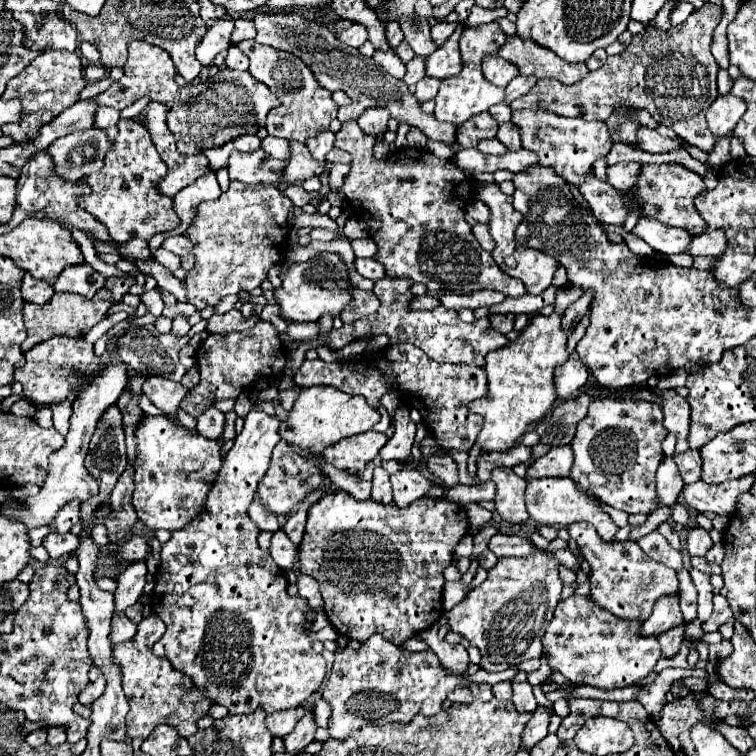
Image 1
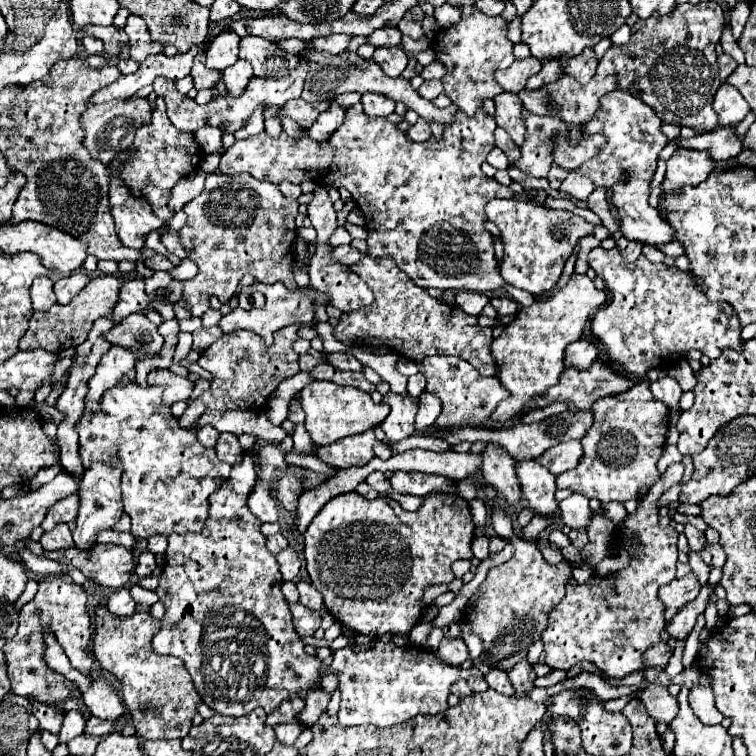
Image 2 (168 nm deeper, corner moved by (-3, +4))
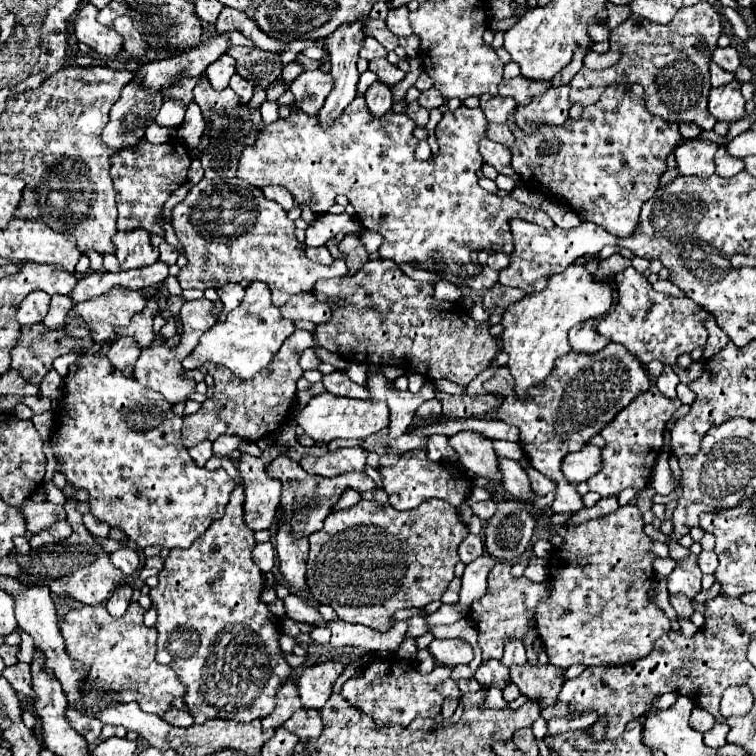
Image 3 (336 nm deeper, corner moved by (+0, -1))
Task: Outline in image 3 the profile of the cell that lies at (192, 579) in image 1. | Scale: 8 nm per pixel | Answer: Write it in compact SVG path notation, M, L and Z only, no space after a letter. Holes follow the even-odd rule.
M235 485L225 515L213 521L189 549L175 547L169 551L165 567L159 573L159 585L149 593L153 607L159 613L155 625L159 631L155 661L169 665L187 685L183 701L195 723L205 723L207 719L217 717L247 723L267 717L275 709L277 691L293 673L279 647L279 619L269 611L269 605L261 601L261 591L265 589L263 571L251 559L255 537L243 519L243 491L243 485Z

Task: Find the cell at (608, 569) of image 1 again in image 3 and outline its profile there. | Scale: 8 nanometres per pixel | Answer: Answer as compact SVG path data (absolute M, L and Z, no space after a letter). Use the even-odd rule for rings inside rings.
M609 343L605 349L591 355L579 355L575 351L567 353L555 365L551 379L547 379L547 387L543 387L543 391L535 391L535 387L531 387L523 401L519 401L513 391L513 379L507 373L507 367L499 367L495 375L483 383L483 387L485 391L499 391L505 395L505 401L497 411L497 419L519 427L519 439L525 443L523 451L531 465L549 479L557 481L557 495L551 509L555 513L573 513L583 509L583 501L575 485L563 479L563 455L579 451L587 439L597 435L605 423L627 407L627 403L631 403L639 393L647 391L647 387L651 387L651 379L645 367L633 355L629 355L625 347Z

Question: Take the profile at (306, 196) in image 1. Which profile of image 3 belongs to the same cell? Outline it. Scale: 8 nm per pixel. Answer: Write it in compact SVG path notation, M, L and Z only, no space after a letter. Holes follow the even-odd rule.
M269 185L269 187L263 187L263 193L267 195L267 199L273 199L275 203L279 203L283 209L291 209L295 207L295 199L293 195L285 189L285 187L279 187L279 185Z

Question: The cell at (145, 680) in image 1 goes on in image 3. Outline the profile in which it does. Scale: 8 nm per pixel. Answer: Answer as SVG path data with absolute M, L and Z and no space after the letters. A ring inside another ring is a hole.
M103 603L81 605L63 617L61 635L65 637L67 653L73 659L79 659L89 673L85 699L91 699L89 689L93 687L93 681L97 681L97 685L105 691L105 697L121 703L137 701L143 711L163 717L165 711L171 709L173 699L187 693L187 687L171 667L155 663L157 629L143 623L143 613L145 609L139 607L139 603L131 603L127 613L121 619L115 619Z

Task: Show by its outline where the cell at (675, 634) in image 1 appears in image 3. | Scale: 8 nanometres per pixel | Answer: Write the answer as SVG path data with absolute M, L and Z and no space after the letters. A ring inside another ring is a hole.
M685 595L671 597L671 605L675 607L679 619L691 619L691 615L693 615L693 611L695 611L695 609L693 609L693 603L691 603Z

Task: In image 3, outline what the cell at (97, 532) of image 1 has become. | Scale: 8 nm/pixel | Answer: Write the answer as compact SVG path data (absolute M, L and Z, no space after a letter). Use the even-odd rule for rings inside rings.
M121 547L111 553L111 561L115 567L119 567L123 571L125 577L129 577L139 567L139 553L129 547Z

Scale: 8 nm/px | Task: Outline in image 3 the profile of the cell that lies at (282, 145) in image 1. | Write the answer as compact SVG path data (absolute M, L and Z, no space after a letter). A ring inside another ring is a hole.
M265 101L261 105L261 117L263 117L263 123L265 125L271 125L279 119L279 113L277 113L277 103L275 101Z

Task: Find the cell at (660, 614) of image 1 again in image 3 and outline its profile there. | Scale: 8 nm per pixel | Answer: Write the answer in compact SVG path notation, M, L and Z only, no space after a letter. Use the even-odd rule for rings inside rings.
M689 555L683 563L677 563L675 571L667 577L671 595L685 595L693 599L701 591L701 569L697 567L697 555Z

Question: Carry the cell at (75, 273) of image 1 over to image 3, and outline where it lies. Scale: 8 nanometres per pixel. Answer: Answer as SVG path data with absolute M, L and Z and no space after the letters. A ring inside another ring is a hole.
M53 295L47 317L43 319L45 327L65 327L65 315L73 307L73 299L69 295Z

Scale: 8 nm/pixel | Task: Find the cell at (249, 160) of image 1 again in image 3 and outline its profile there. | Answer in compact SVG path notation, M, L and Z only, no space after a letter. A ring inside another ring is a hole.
M357 95L347 111L337 119L333 129L321 129L317 117L305 115L303 111L291 113L289 119L279 119L277 123L265 127L255 145L245 145L239 163L237 177L249 181L255 187L265 185L283 185L287 187L297 207L311 207L315 213L327 213L335 201L335 195L343 193L349 197L349 203L355 207L355 215L361 225L369 231L383 235L383 245L379 247L379 255L383 259L393 259L397 265L401 263L417 263L421 269L439 277L439 281L447 281L445 275L451 273L459 279L475 277L483 271L481 263L473 263L473 253L495 250L507 254L513 251L513 237L507 219L519 217L531 223L539 223L543 227L553 227L555 223L541 209L527 207L513 197L497 197L479 187L477 171L483 167L483 157L479 155L479 141L485 137L487 119L481 109L459 107L457 111L447 111L438 123L435 134L439 150L437 155L425 161L415 157L415 123L403 113L387 113L383 119L375 119L369 115L367 105L363 103L363 95Z

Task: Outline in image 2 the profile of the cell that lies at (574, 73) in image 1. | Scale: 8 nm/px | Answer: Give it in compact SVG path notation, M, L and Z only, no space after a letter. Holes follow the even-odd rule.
M592 48L590 50L584 50L576 58L568 58L568 56L564 58L562 56L560 62L564 66L564 72L570 74L570 76L574 76L580 84L586 84L594 76L594 70L598 66L598 58L596 58L596 54L594 54Z

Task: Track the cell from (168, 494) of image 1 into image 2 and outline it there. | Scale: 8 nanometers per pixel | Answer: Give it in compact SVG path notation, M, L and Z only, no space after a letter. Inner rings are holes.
M126 378L106 390L102 396L102 410L90 412L84 410L82 418L78 420L78 444L80 444L80 458L84 470L92 466L92 462L102 462L110 466L118 466L122 462L122 502L124 512L132 518L132 534L136 538L150 538L152 534L188 534L202 530L208 518L208 496L226 482L230 476L230 466L220 462L214 448L204 448L196 440L194 430L178 428L172 420L170 406L162 406L162 388L160 386L138 386L136 382L126 382Z

